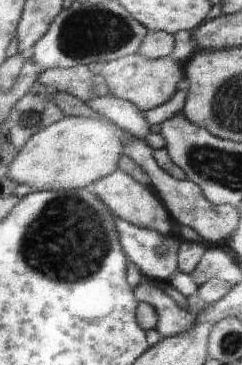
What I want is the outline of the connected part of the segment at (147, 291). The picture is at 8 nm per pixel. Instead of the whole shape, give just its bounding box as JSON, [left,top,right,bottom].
[135,281,197,337]

